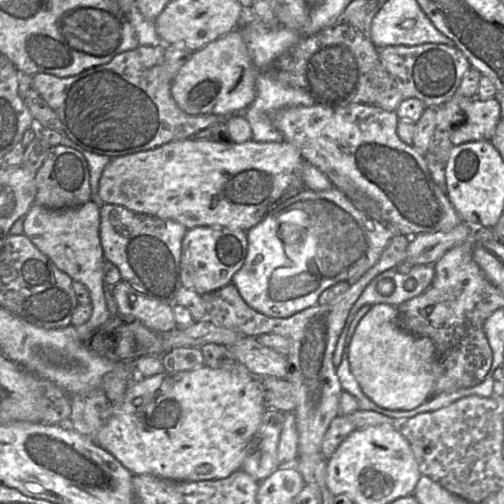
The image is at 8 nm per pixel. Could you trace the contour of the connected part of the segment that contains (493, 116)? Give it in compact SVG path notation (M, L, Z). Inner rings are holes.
M461 97L461 107L464 115L461 115L459 124L456 128L452 129L449 136L453 145L459 145L471 141L488 140L490 141L498 123L502 119L501 106L496 98L491 98L486 101L482 101L477 97L468 98Z

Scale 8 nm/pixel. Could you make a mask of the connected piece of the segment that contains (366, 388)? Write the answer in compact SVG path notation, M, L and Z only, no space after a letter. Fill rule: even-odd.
M379 303L372 305L360 321L350 345L349 363L362 391L378 406L390 410L410 410L430 398L442 366L434 343L427 337L413 335L398 322L397 307Z

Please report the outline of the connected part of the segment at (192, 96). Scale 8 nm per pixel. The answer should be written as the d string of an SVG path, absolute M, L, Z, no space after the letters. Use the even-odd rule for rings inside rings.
M236 28L192 53L172 81L171 95L187 114L231 116L243 113L255 99L258 74L259 70L249 54L242 29Z

